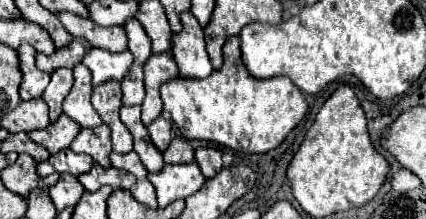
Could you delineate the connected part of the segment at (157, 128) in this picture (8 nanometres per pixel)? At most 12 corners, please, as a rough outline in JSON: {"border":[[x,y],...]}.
{"border":[[156,118],[148,132],[160,152],[172,140],[172,124],[164,118]]}

